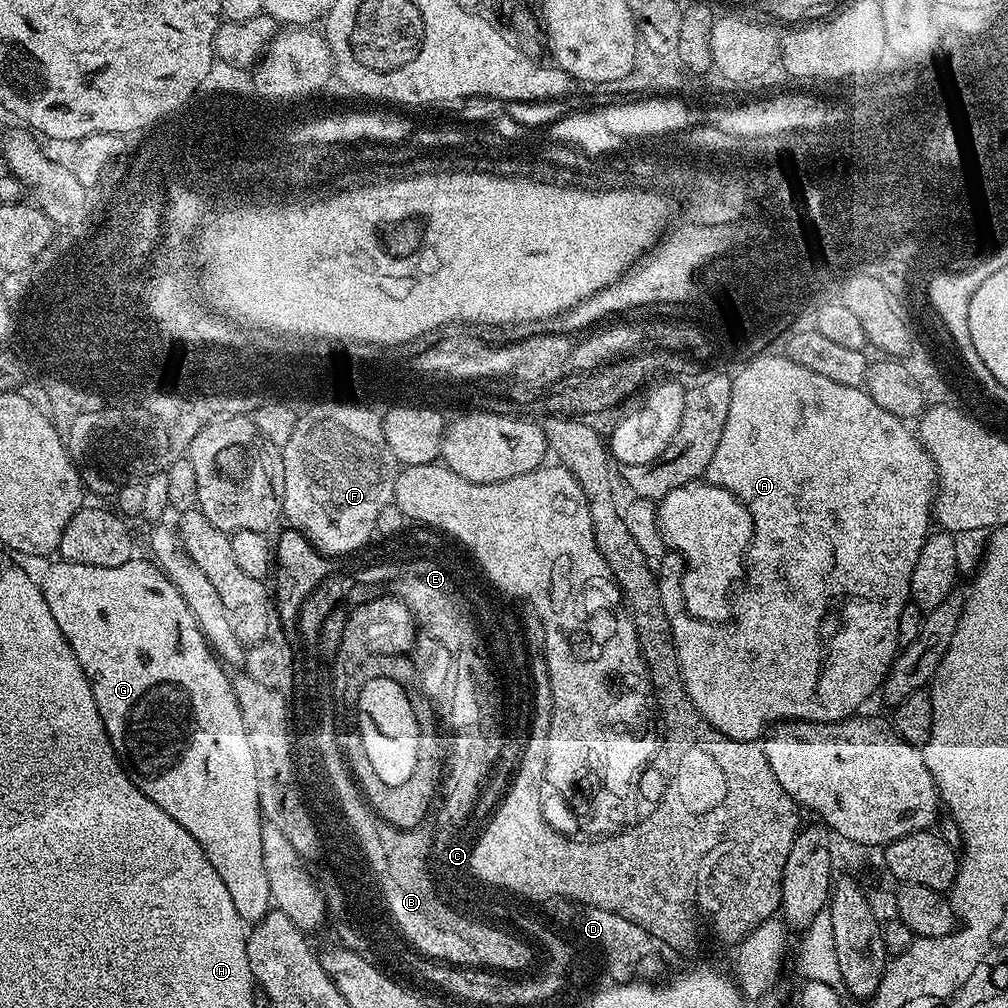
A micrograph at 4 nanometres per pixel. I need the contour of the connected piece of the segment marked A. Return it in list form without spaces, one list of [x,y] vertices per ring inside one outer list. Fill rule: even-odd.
[[[756,360],[752,368],[744,368],[744,372],[740,372],[732,404],[732,411],[736,415],[735,422],[728,428],[730,432],[724,433],[716,459],[708,469],[706,478],[711,484],[733,492],[747,506],[754,518],[758,534],[754,554],[759,557],[752,563],[750,594],[740,607],[740,617],[736,619],[754,620],[754,684],[740,686],[740,692],[728,690],[728,686],[718,686],[718,670],[714,670],[712,665],[712,636],[718,634],[718,629],[673,627],[670,635],[672,643],[676,645],[676,663],[680,669],[680,679],[684,681],[684,690],[697,712],[723,736],[731,736],[734,740],[755,741],[765,735],[765,724],[772,726],[786,720],[839,722],[849,719],[863,709],[860,707],[872,695],[877,695],[880,685],[884,683],[884,675],[896,659],[898,645],[901,643],[900,619],[904,616],[904,607],[909,607],[910,604],[910,578],[914,562],[918,562],[918,554],[922,554],[922,546],[930,535],[928,523],[931,525],[934,520],[934,497],[938,491],[938,481],[936,463],[920,443],[917,433],[913,429],[911,432],[901,417],[882,410],[882,406],[874,403],[863,387],[851,388],[838,382],[830,382],[830,378],[822,378],[822,374],[814,374],[814,370],[806,370],[806,366],[798,366],[791,361]],[[764,567],[773,567],[769,580]]]

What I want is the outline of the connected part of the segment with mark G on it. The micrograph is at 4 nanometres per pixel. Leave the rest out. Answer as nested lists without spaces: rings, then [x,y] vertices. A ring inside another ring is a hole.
[[[133,558],[122,566],[95,568],[78,562],[57,559],[44,572],[44,597],[58,630],[70,642],[78,666],[94,690],[98,714],[106,726],[106,734],[114,746],[134,786],[146,794],[182,830],[190,830],[202,846],[210,866],[218,870],[218,878],[234,902],[234,910],[245,922],[255,922],[273,907],[270,882],[266,882],[266,866],[262,863],[262,819],[256,800],[256,772],[252,768],[253,749],[248,748],[236,700],[228,692],[224,680],[225,665],[202,634],[190,606],[155,563]]]

